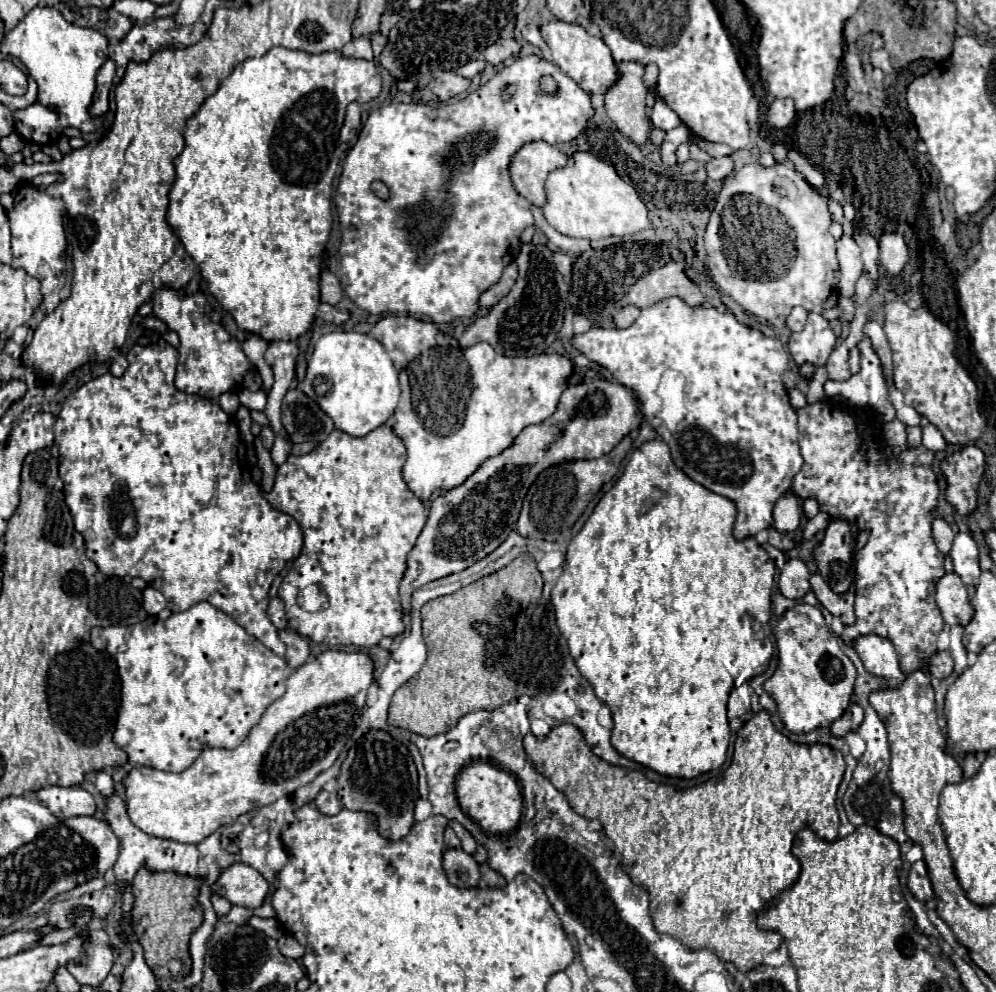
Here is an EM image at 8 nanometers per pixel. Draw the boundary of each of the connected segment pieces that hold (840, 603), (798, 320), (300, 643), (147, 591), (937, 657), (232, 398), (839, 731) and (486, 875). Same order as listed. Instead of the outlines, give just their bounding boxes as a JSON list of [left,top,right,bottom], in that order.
[[810,574,856,624],[786,306,808,332],[278,630,310,670],[144,586,166,616],[928,652,954,680],[218,392,240,416],[830,712,852,738],[480,864,506,888]]

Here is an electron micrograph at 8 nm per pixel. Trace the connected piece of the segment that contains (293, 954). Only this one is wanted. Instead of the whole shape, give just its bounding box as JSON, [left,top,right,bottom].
[278,934,304,960]

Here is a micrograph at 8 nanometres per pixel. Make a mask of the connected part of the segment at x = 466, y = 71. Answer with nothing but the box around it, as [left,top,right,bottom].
[455,60,487,78]

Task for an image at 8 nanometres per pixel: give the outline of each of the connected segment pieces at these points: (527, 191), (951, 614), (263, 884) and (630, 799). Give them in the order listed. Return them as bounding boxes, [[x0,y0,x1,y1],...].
[[510,142,568,206],[936,574,972,626],[212,864,268,908],[524,712,844,972]]

